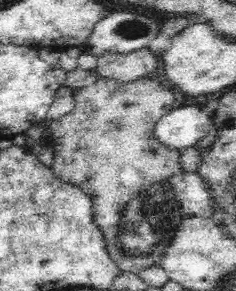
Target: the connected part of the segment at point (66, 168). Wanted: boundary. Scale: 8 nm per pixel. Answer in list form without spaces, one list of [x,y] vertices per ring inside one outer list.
[[[151,76],[125,84],[116,84],[111,79],[97,79],[94,83],[86,85],[86,87],[73,90],[73,97],[74,109],[57,120],[47,123],[51,131],[48,146],[54,154],[51,169],[54,170],[54,173],[64,183],[80,188],[84,194],[90,197],[90,202],[92,202],[92,223],[96,225],[96,229],[100,230],[101,241],[104,242],[104,250],[108,252],[108,257],[112,258],[118,269],[128,271],[128,273],[138,273],[138,269],[152,266],[156,260],[158,261],[161,250],[168,243],[172,231],[176,229],[176,223],[180,223],[180,220],[183,218],[182,214],[178,214],[178,204],[172,200],[172,192],[166,191],[166,184],[164,184],[167,177],[172,177],[175,173],[182,172],[180,162],[178,162],[179,151],[164,149],[164,146],[156,145],[156,142],[152,142],[152,138],[148,137],[150,127],[156,123],[157,119],[160,119],[162,115],[166,115],[171,109],[174,109],[174,94],[172,94],[172,90],[169,90],[169,88],[164,88],[155,76]]]

